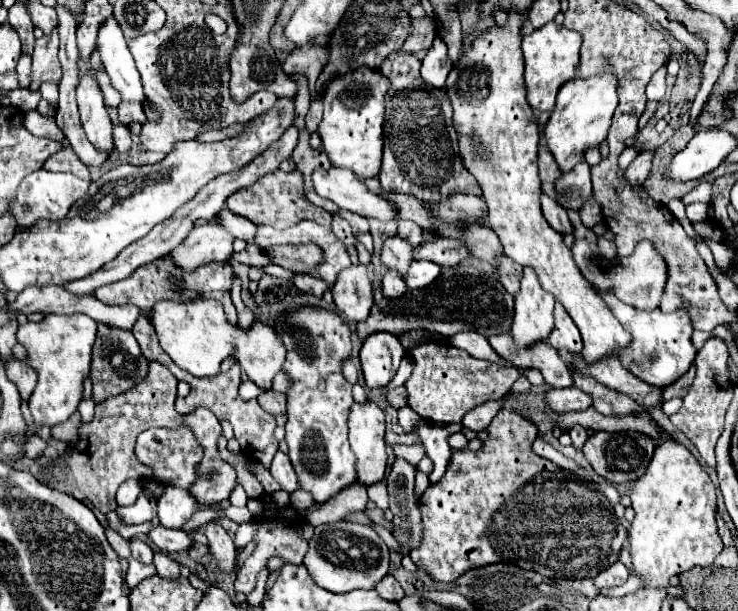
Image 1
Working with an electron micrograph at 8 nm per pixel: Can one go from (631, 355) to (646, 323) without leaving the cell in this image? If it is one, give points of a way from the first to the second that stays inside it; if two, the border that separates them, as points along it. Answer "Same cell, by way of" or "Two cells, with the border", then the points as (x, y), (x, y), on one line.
Same cell, by way of (640, 341)

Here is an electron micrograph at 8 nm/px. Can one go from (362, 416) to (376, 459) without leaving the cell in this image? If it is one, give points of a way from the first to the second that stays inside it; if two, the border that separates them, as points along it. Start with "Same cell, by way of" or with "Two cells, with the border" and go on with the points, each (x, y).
Same cell, by way of (368, 452)

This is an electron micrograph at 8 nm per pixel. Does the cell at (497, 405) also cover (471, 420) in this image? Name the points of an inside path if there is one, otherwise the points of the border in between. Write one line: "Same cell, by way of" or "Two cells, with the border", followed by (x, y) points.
Same cell, by way of (483, 411)

